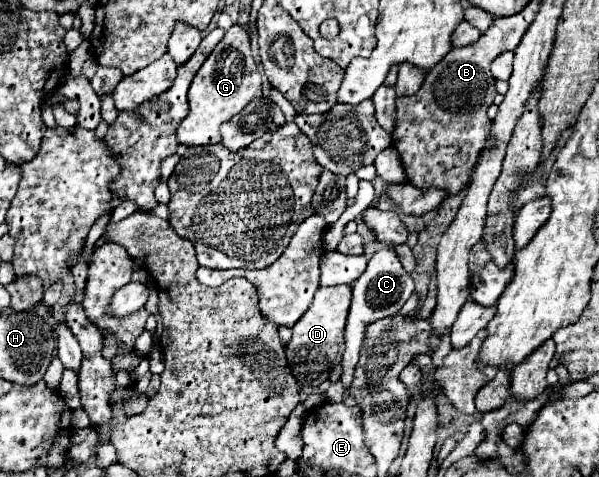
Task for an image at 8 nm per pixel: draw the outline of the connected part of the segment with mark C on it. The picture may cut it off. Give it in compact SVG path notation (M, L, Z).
M393 247L379 249L369 259L367 271L353 283L353 303L351 303L351 311L349 311L349 319L347 319L347 327L345 327L345 353L343 353L343 361L341 361L341 367L343 367L341 383L343 383L345 391L351 387L355 365L359 359L359 349L365 339L367 325L371 325L377 319L397 315L401 311L401 307L405 305L405 301L411 297L411 293L413 293L413 279L403 269L395 249Z

